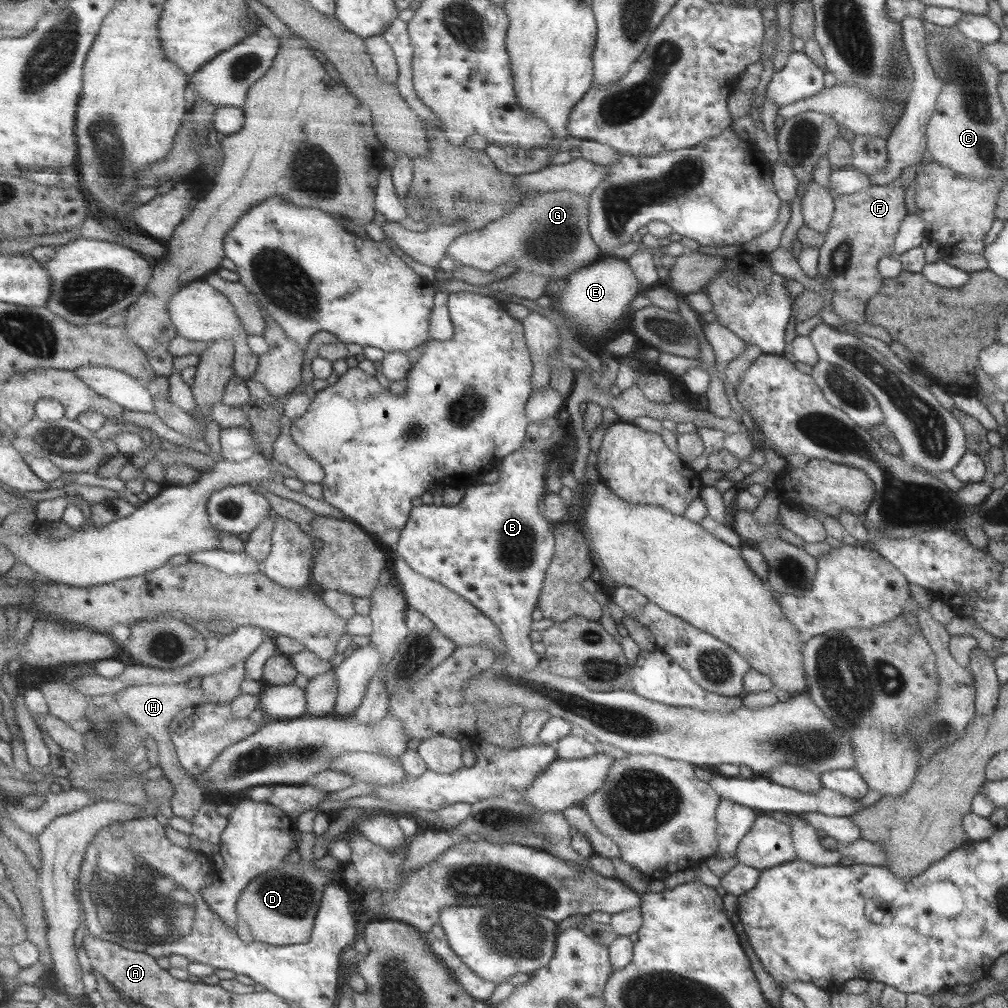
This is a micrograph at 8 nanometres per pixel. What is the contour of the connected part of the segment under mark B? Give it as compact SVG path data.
M521 447L518 451L512 452L509 456L502 458L498 464L498 479L492 484L482 484L481 482L469 483L466 486L466 495L453 506L435 506L435 504L423 504L415 507L411 513L410 519L407 521L406 527L402 530L399 542L393 547L395 556L404 558L419 574L432 578L443 584L447 588L458 592L463 598L470 600L481 612L491 617L491 620L498 624L503 633L503 640L508 648L509 656L514 658L517 664L523 665L526 669L534 669L539 664L538 652L533 650L533 640L531 640L531 632L533 632L533 612L538 608L540 599L542 598L542 590L546 583L548 568L552 563L552 559L556 553L556 534L553 529L553 522L549 520L542 511L542 500L547 496L547 477L549 468L551 467L551 451L538 451L537 449L524 449Z

